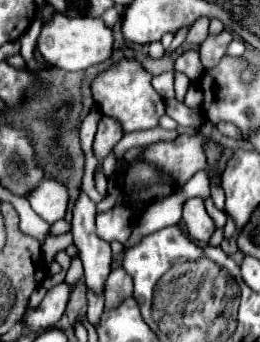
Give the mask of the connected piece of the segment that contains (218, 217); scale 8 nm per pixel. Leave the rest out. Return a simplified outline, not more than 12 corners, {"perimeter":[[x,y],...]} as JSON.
{"perimeter":[[206,199],[208,215],[216,229],[226,225],[226,215],[214,207],[212,199]]}

